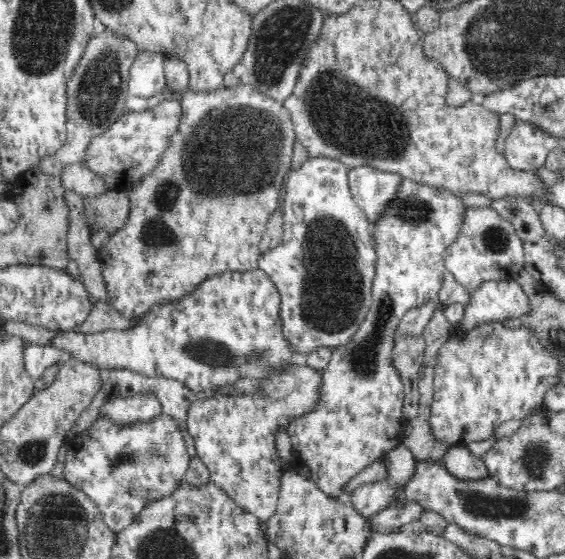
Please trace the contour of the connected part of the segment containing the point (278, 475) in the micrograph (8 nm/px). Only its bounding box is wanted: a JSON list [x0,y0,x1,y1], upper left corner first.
[185,359,325,537]

